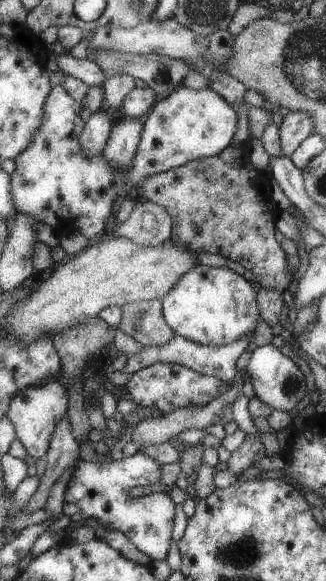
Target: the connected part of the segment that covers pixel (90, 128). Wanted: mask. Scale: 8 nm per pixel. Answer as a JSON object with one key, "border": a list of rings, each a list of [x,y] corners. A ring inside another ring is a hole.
{"border":[[[103,107],[90,115],[81,137],[83,151],[86,154],[95,155],[103,152],[114,120],[114,114]]]}

